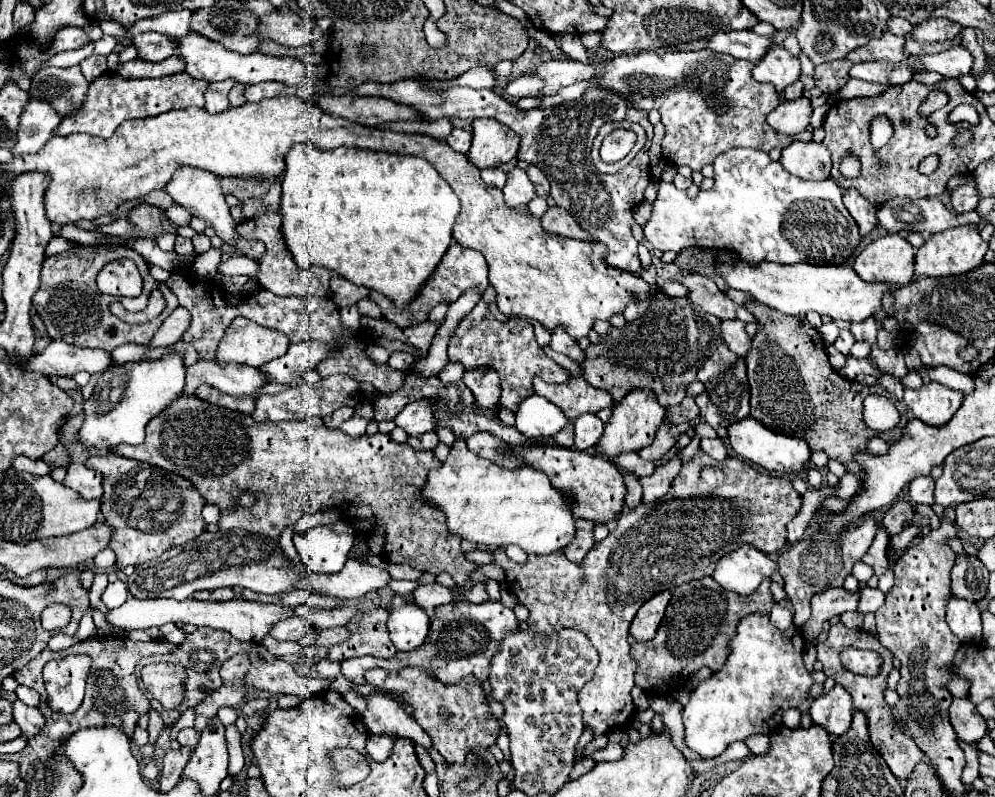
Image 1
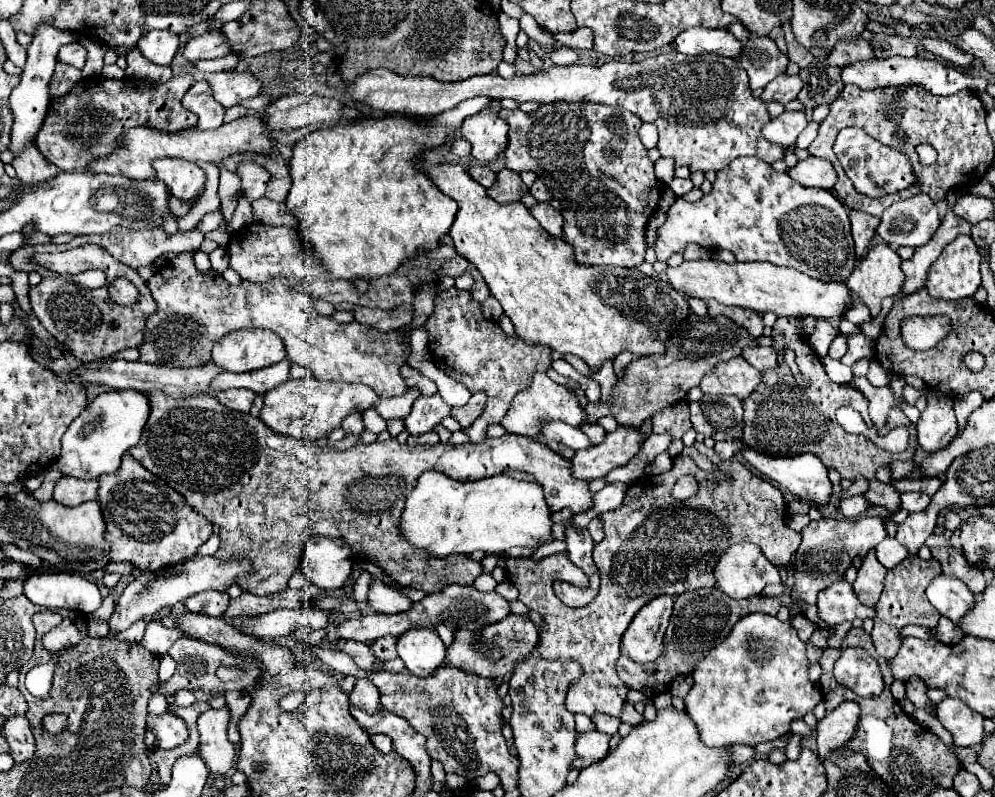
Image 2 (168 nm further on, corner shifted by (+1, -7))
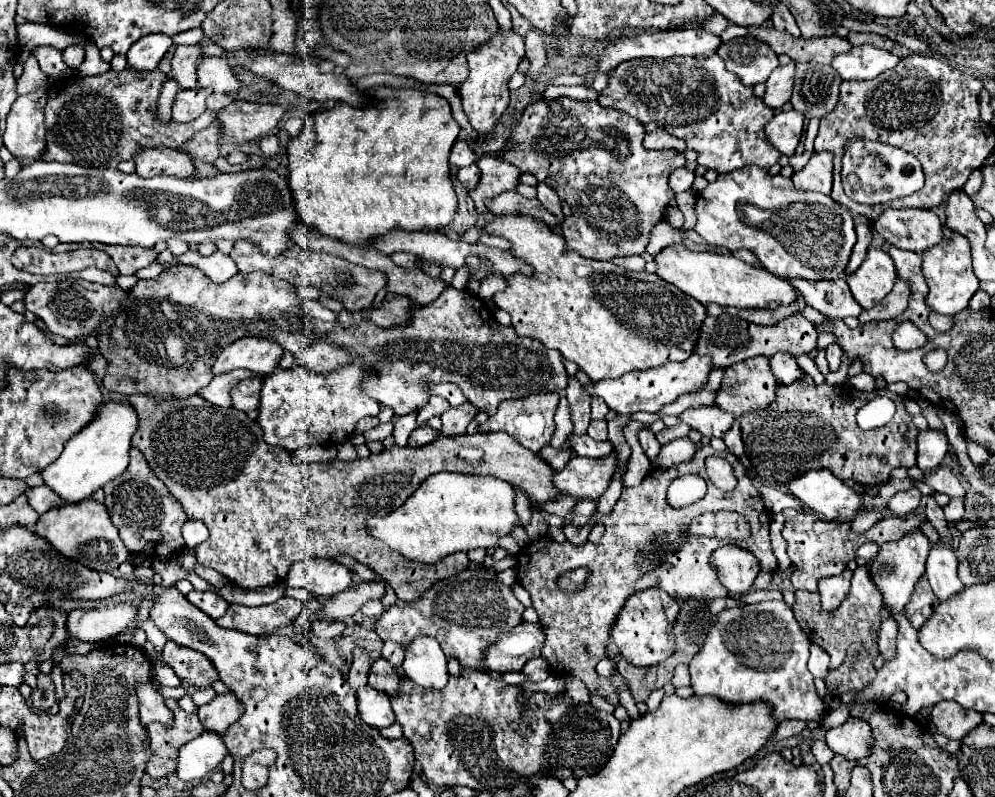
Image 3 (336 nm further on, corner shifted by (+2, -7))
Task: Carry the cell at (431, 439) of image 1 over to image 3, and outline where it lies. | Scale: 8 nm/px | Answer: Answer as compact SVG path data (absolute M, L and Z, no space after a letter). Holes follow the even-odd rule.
M419 426L417 430L411 432L411 436L409 436L409 446L411 446L411 448L425 446L425 444L433 442L437 436L439 436L439 432L433 430L431 426Z

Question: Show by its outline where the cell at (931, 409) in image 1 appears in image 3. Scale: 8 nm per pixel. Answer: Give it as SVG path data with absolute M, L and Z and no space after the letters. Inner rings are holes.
M923 430L917 436L917 466L921 470L931 470L941 464L949 450L945 430Z

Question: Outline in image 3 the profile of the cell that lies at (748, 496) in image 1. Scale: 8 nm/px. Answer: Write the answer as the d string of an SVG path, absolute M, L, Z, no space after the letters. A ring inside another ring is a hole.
M707 444L697 450L691 462L683 462L671 468L653 468L655 470L651 472L653 476L647 476L639 488L627 488L625 492L621 492L621 498L617 500L617 504L609 514L595 510L591 514L593 522L605 526L601 542L597 544L585 542L575 548L569 542L557 544L549 538L539 538L529 542L517 554L517 582L531 594L533 608L539 614L541 622L547 626L545 630L547 640L541 656L549 662L555 676L559 678L575 676L587 686L589 694L599 694L609 704L619 706L617 686L609 678L599 676L595 664L607 658L605 648L609 644L609 630L613 630L613 622L617 622L617 614L621 612L621 606L625 606L625 598L629 598L629 594L637 594L637 590L647 590L653 586L669 592L669 596L677 600L689 598L709 600L727 594L725 586L721 586L721 582L713 574L713 568L709 566L709 554L719 546L723 546L725 542L691 534L689 524L695 516L715 510L733 510L741 514L747 520L751 534L747 540L741 540L739 546L757 556L763 572L777 570L777 558L771 550L769 540L771 512L765 508L761 492L753 486L749 472L745 470L745 466L739 462L737 456L733 456L727 450L717 454L723 456L733 466L735 476L739 480L735 490L721 492L711 484L709 478L705 478L707 494L699 502L677 510L667 504L665 492L671 480L687 472L699 474L699 466L705 466L705 458L713 456L713 448ZM577 566L593 570L589 586L575 594L561 592L555 580Z

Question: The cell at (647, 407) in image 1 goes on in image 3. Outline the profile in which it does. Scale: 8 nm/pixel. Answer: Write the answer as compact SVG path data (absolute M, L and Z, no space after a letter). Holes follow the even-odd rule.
M615 452L605 458L581 458L573 456L569 464L555 474L553 484L563 492L577 498L599 498L617 470Z

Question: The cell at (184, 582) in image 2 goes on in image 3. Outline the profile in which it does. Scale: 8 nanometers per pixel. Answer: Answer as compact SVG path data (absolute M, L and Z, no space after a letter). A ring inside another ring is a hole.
M117 602L111 606L71 610L67 618L67 628L73 638L101 642L113 638L137 620L139 610L133 606L133 602Z

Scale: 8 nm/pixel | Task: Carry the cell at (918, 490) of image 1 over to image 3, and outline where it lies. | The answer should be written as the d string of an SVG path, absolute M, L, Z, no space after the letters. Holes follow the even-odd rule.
M911 488L907 492L897 492L889 502L889 510L895 514L895 516L907 516L907 514L913 514L919 504L921 504L921 498L923 494L919 492L919 488Z

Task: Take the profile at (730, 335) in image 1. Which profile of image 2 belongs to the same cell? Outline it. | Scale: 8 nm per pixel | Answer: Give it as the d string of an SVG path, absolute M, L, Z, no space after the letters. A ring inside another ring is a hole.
M760 346L758 350L746 350L744 358L752 366L756 366L758 370L768 370L768 368L776 368L778 366L778 352L772 346L770 348Z

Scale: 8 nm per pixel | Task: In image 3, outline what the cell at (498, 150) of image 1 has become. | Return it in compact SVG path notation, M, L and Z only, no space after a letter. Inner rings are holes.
M499 32L487 44L479 46L477 50L473 50L467 56L469 78L461 84L459 94L463 100L463 110L473 126L473 130L479 136L489 138L495 134L495 128L509 106L509 86L507 86L509 78L517 72L517 66L523 56L525 56L525 44L523 44L523 38L517 36L515 32L509 32L509 34Z

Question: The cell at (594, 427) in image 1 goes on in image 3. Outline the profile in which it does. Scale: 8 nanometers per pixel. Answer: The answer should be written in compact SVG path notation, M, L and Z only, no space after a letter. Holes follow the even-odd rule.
M591 420L587 434L589 434L593 440L607 440L607 422L605 422L605 420L601 420L601 422Z

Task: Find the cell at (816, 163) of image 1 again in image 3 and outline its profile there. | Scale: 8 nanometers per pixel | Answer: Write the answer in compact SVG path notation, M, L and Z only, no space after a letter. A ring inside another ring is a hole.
M815 152L807 166L791 176L793 184L801 190L815 190L821 194L831 194L833 188L833 154Z

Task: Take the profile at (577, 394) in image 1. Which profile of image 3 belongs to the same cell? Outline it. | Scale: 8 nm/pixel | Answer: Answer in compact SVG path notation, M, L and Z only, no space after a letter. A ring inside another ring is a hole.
M541 392L541 394L533 394L533 396L527 396L527 398L519 398L519 400L503 400L499 404L499 412L483 424L483 432L499 432L499 430L509 432L525 448L539 452L555 434L553 416L557 412L557 404L559 404L557 392Z

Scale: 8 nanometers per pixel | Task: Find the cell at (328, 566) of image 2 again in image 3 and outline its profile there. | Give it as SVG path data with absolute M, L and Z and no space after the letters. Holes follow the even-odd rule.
M309 558L293 564L285 584L305 588L313 596L331 598L349 588L351 572L331 558Z

